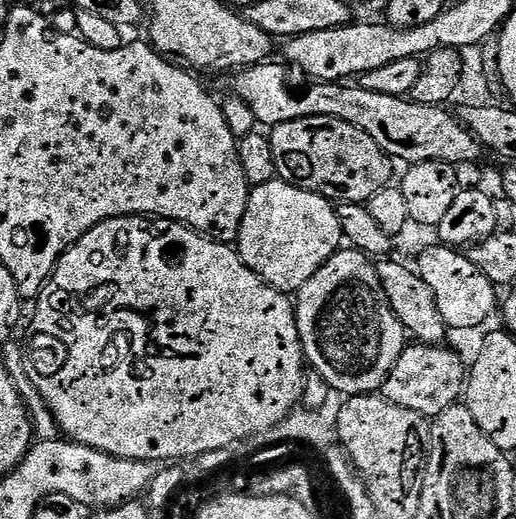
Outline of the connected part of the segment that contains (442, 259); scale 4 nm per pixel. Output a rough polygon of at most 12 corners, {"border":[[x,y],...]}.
{"border":[[452,246],[418,271],[445,325],[476,328],[498,312],[497,285]]}

